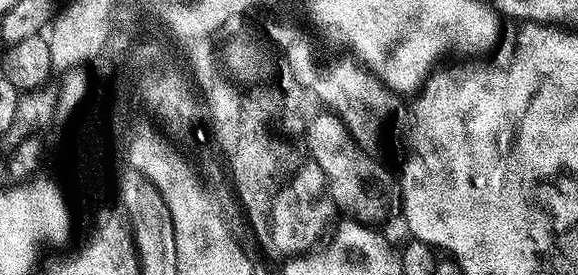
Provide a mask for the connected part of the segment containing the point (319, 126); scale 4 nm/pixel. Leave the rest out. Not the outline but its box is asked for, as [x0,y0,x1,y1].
[302,110,394,224]

